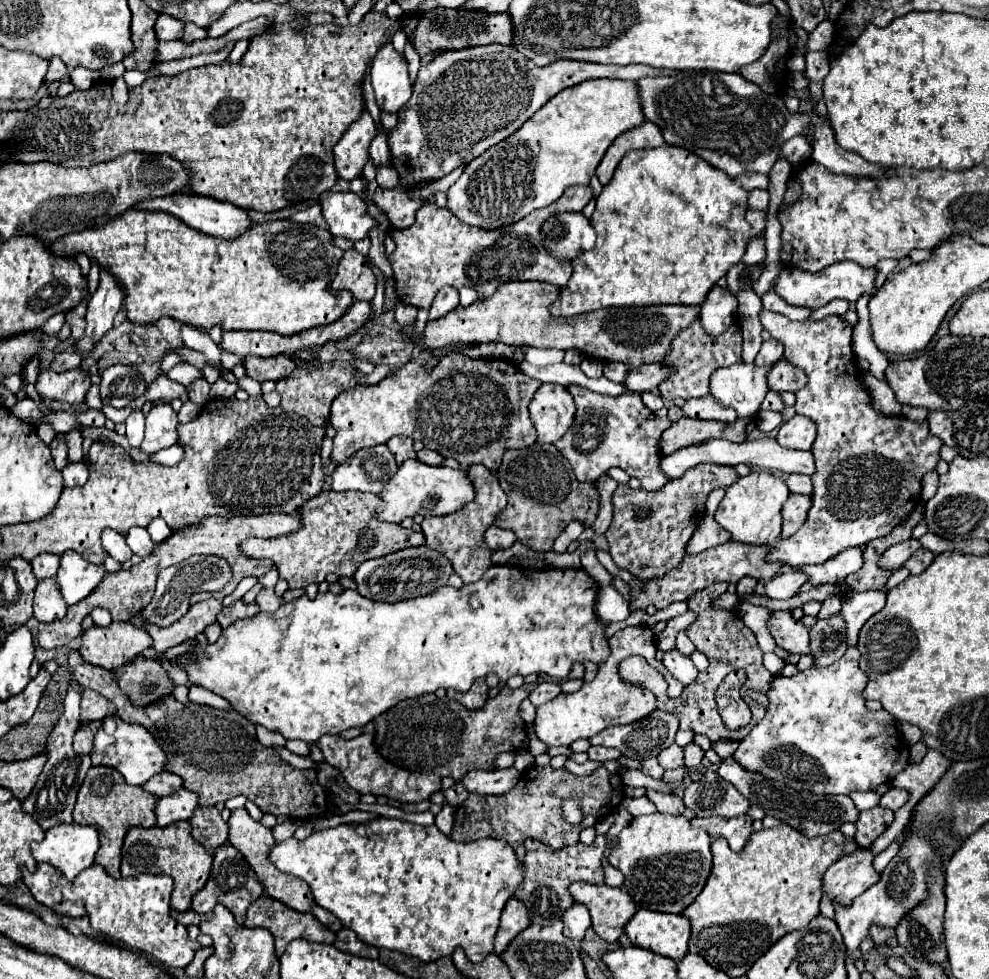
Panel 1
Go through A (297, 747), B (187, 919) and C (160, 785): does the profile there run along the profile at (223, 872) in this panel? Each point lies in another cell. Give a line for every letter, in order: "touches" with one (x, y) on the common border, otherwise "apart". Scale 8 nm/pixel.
A: apart
B: touches (195, 911)
C: apart

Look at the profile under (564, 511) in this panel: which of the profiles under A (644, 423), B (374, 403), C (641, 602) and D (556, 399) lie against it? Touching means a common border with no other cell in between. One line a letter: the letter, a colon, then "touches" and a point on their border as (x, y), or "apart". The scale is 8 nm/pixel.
A: touches (571, 466)
B: touches (512, 448)
C: apart
D: touches (545, 442)

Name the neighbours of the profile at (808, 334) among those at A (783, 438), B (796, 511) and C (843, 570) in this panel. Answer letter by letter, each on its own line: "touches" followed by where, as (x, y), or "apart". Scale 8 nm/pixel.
A: touches (815, 426)
B: touches (802, 524)
C: touches (831, 557)

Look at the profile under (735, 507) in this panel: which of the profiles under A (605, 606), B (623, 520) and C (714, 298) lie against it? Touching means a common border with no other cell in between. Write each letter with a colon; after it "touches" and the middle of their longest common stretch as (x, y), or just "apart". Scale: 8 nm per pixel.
A: apart
B: touches (733, 483)
C: apart

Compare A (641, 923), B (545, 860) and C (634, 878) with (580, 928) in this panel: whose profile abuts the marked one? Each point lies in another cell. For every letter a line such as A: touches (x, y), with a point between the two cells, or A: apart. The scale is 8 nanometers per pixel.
A: apart
B: touches (567, 909)
C: apart

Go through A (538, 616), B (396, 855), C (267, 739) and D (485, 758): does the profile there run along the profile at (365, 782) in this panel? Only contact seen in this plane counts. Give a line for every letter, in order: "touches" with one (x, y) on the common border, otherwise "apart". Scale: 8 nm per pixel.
A: touches (326, 734)
B: apart
C: apart
D: touches (399, 765)

